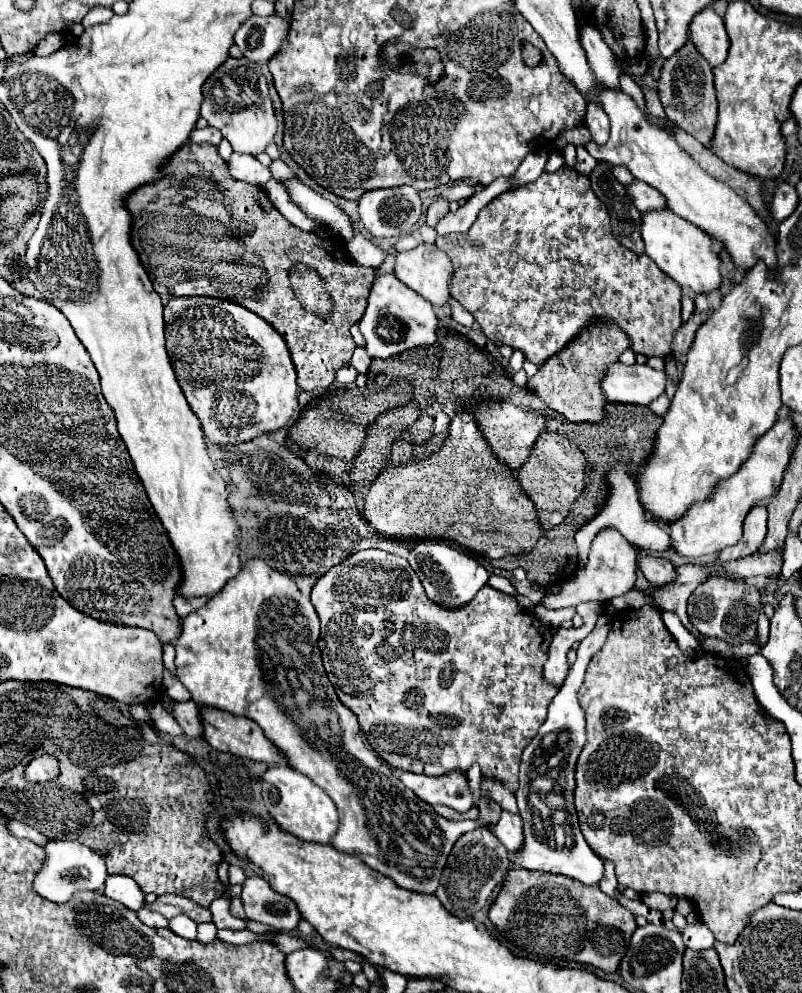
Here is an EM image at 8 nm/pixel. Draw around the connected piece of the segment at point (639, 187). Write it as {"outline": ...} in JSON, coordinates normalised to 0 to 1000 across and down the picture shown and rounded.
{"outline":[[[792,180],[792,184],[787,184],[787,186],[782,188],[782,196],[787,198],[789,206],[792,206],[799,215],[832,210],[832,204],[829,204],[829,200],[824,198],[824,194],[817,192],[814,188],[809,188],[807,184],[799,184],[797,180]]]}

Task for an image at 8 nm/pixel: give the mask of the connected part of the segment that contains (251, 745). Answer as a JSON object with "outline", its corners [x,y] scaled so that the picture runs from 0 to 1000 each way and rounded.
{"outline":[[[253,712],[251,720],[256,724],[256,746],[266,754],[278,756],[278,758],[291,758],[291,760],[305,762],[310,766],[328,766],[333,770],[360,770],[358,762],[328,740],[325,732],[318,726],[313,726],[308,722],[293,722],[288,718],[281,718],[273,714],[261,714],[261,712]]]}

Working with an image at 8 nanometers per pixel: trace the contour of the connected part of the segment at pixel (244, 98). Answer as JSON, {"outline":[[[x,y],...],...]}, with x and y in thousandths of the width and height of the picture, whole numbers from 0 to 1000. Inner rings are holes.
{"outline":[[[286,57],[256,82],[253,98],[256,102],[251,106],[251,118],[256,118],[263,128],[273,130],[296,154],[323,156],[330,154],[335,144],[340,144],[348,124],[343,118],[340,102],[335,98],[330,76],[325,74],[323,65],[310,63],[310,59],[305,57]]]}

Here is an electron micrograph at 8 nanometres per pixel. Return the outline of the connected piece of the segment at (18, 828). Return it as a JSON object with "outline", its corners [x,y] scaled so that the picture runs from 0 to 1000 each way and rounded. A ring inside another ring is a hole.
{"outline":[[[6,823],[6,827],[9,827],[9,835],[11,835],[14,841],[19,841],[19,843],[34,843],[34,845],[39,845],[39,847],[46,849],[46,851],[56,851],[59,845],[56,845],[46,835],[36,833],[36,831],[31,831],[31,829],[21,827],[21,825]]]}

